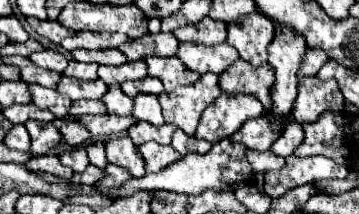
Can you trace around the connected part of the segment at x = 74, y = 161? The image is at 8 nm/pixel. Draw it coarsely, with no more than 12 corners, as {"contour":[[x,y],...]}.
{"contour":[[83,146],[61,152],[59,160],[73,172],[83,172],[89,166]]}

